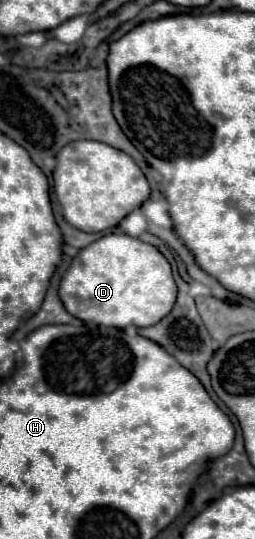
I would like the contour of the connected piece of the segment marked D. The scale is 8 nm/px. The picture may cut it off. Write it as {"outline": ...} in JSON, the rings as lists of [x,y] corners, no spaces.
{"outline":[[[107,234],[73,258],[61,280],[59,298],[67,312],[83,322],[115,328],[145,328],[171,314],[177,300],[177,284],[171,264],[155,246],[127,234]]]}

